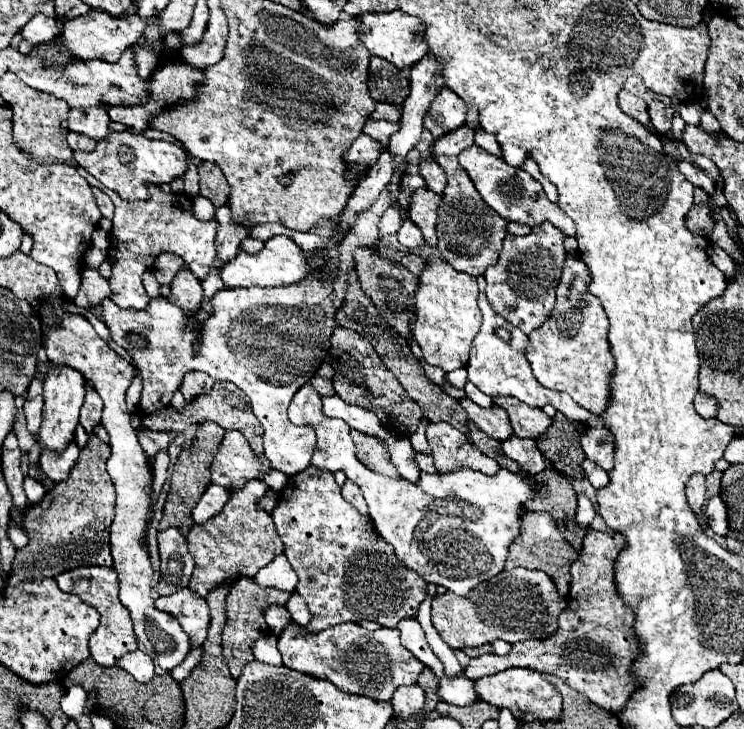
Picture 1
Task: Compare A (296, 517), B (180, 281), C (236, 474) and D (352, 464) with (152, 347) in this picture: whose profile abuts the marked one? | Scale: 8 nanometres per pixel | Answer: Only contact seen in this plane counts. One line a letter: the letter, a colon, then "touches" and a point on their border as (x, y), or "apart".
A: touches (299, 471)
B: touches (179, 308)
C: touches (268, 461)
D: touches (302, 425)

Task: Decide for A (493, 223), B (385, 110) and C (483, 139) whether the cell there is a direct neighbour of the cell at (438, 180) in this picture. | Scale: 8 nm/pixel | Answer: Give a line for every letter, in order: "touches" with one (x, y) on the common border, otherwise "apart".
A: touches (443, 172)
B: apart
C: apart

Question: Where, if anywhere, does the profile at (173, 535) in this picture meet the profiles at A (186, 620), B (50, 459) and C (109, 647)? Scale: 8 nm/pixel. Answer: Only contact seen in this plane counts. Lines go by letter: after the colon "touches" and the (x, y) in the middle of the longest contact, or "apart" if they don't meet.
A: touches (173, 593)
B: apart
C: apart

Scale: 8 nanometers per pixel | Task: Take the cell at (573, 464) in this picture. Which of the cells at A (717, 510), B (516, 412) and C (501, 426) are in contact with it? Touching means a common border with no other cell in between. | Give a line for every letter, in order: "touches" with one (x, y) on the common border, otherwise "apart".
A: apart
B: touches (544, 430)
C: apart

